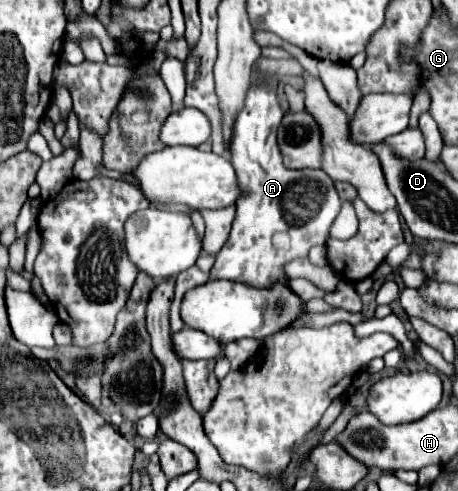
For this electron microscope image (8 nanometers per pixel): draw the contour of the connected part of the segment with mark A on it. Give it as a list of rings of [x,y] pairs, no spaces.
[[[254,72],[254,80],[268,82],[264,86],[250,86],[246,94],[246,104],[236,118],[234,136],[230,142],[230,162],[236,170],[238,188],[242,188],[242,196],[236,200],[236,218],[232,224],[232,232],[228,242],[216,254],[216,262],[210,270],[212,280],[232,280],[242,282],[254,288],[270,288],[272,284],[284,284],[290,278],[284,272],[284,266],[296,258],[306,258],[308,250],[316,244],[324,244],[328,238],[328,230],[334,218],[340,212],[340,198],[334,188],[334,180],[326,176],[320,168],[302,168],[302,170],[288,170],[282,164],[282,156],[276,144],[276,128],[282,120],[282,108],[276,98],[278,76]]]

